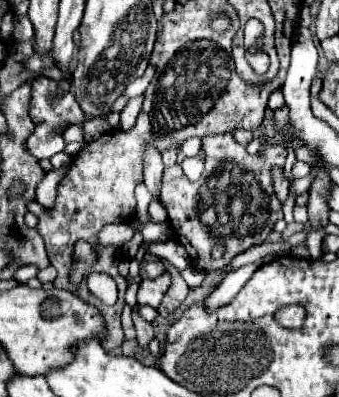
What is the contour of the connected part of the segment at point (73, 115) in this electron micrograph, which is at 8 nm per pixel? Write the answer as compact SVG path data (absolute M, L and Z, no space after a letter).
M39 78L35 82L33 98L31 98L31 116L35 116L35 120L39 120L39 128L35 128L35 132L27 138L27 148L39 160L51 158L57 152L63 152L65 140L63 140L63 134L59 132L61 128L85 122L85 114L79 108L75 96L71 92L61 92L59 82L51 80L51 78Z

